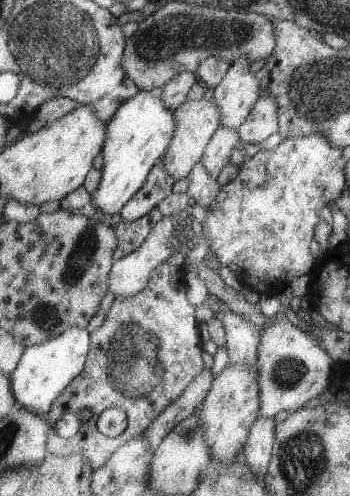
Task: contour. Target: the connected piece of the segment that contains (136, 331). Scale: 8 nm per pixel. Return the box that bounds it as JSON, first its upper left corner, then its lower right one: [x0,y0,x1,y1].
[47,263,204,471]

